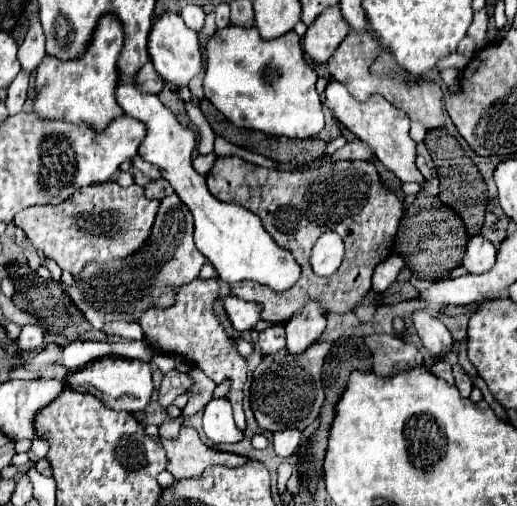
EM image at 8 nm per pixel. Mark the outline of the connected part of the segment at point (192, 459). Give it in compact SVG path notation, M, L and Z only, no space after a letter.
M182 426L176 440L162 438L162 446L166 450L168 466L166 470L176 478L194 478L204 472L204 468L212 464L224 466L242 466L246 462L244 456L220 452L208 444L204 444L192 426Z

